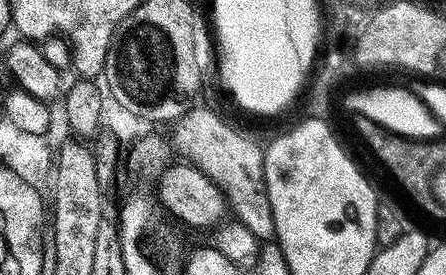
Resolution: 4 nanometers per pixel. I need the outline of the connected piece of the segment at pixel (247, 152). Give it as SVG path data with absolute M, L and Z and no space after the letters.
M195 106L193 109L189 110L183 117L177 122L173 124L174 128L174 139L173 142L176 144L178 142L178 147L182 150L181 158L185 160L185 162L191 163L193 167L196 169L200 169L205 173L211 181L213 181L216 186L226 194L226 201L229 207L229 210L232 212L233 218L243 223L243 225L247 226L248 229L252 231L252 233L259 239L259 241L270 241L274 239L274 218L272 217L272 205L268 201L268 189L266 188L266 178L264 177L264 147L260 142L257 143L256 140L253 139L250 135L245 135L242 131L237 131L234 127L229 127L228 124L225 123L224 120L221 119L220 116L217 115L214 111L209 111L206 107Z

